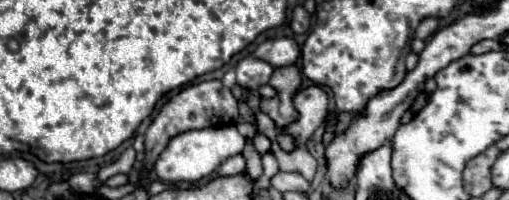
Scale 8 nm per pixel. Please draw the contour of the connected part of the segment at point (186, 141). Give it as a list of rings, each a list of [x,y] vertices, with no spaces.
[[[225,124],[219,128],[203,128],[189,130],[169,140],[165,150],[159,154],[155,162],[155,174],[163,182],[199,182],[201,178],[211,176],[227,158],[241,154],[245,146],[243,136],[235,128],[235,124]]]

